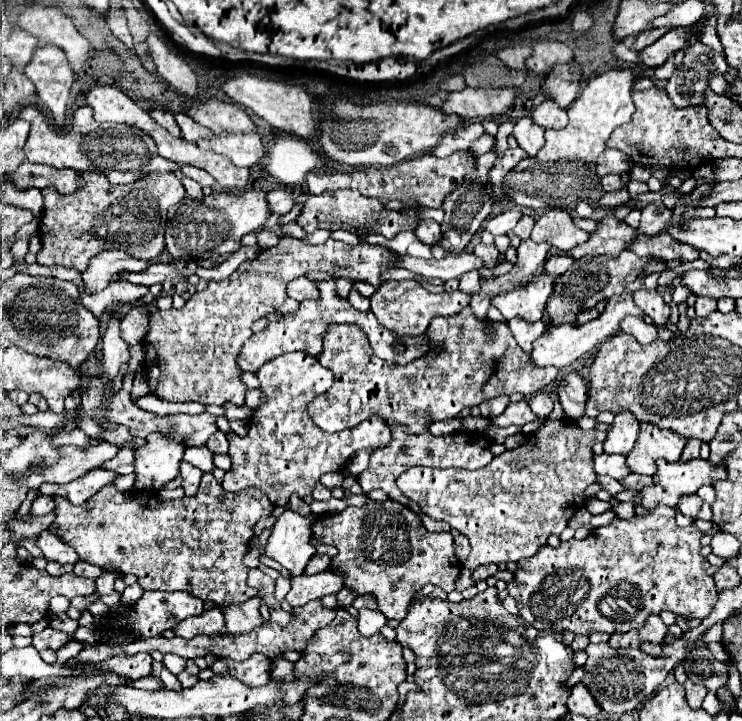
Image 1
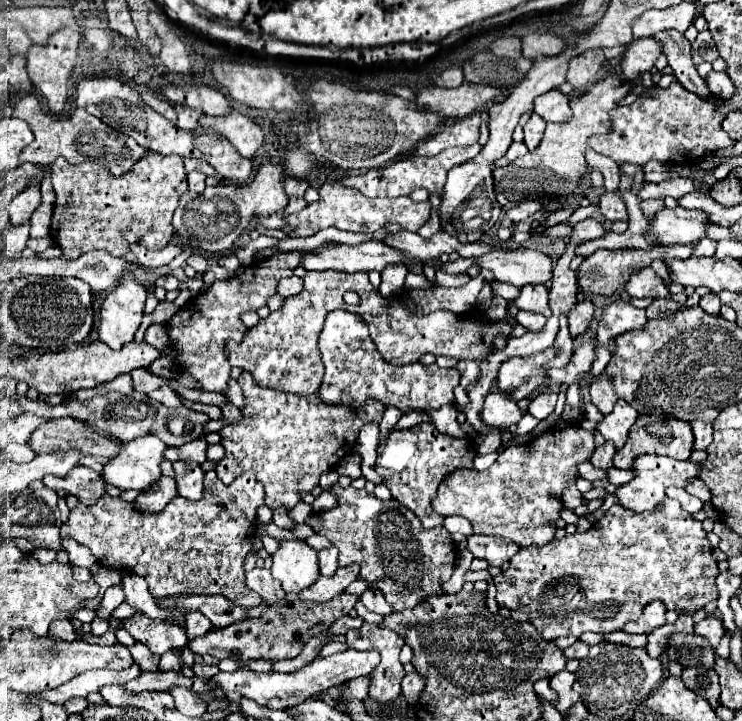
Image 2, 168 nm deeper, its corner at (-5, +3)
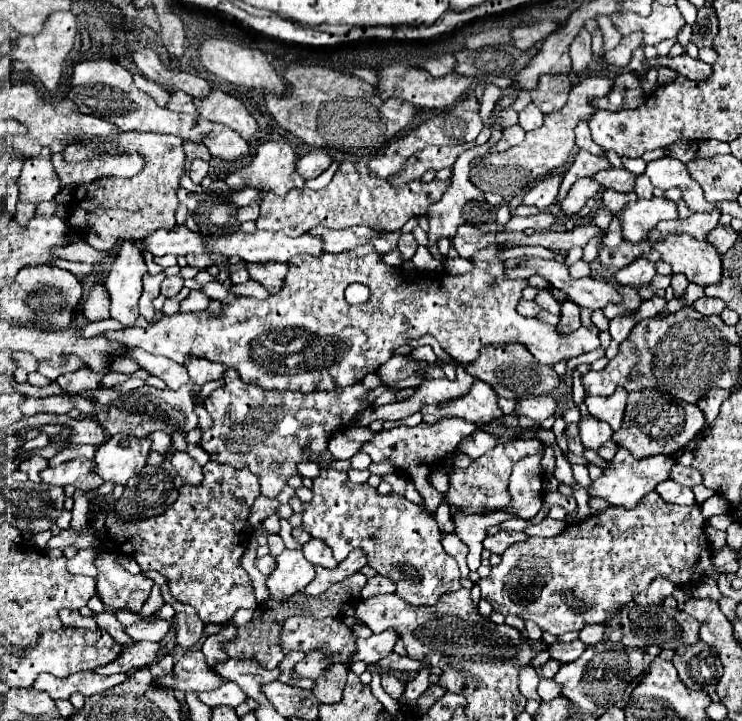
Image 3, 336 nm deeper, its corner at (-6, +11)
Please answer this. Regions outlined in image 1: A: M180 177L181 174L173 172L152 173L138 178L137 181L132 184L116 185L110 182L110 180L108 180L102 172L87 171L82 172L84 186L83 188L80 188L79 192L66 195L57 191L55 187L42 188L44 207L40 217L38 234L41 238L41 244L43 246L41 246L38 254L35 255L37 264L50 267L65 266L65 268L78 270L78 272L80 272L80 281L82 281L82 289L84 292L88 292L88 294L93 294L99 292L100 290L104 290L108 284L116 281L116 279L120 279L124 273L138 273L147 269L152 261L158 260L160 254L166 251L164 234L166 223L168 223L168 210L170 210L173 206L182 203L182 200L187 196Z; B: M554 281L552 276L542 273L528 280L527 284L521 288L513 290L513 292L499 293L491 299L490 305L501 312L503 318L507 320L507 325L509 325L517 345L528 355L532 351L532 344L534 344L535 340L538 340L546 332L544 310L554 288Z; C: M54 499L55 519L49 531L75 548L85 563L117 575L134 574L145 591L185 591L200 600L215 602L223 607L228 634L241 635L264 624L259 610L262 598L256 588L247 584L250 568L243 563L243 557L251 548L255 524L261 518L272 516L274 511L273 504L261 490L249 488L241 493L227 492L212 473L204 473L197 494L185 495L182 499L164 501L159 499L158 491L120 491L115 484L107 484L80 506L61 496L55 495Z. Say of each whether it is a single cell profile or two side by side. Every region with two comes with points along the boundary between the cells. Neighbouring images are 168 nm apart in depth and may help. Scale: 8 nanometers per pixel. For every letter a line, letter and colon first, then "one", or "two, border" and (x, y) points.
A: two, border (150, 262), (117, 248), (111, 248), (94, 255), (80, 273)
B: two, border (544, 320), (531, 321), (513, 317), (507, 321)
C: two, border (257, 595), (255, 594), (239, 603), (228, 603), (221, 606)

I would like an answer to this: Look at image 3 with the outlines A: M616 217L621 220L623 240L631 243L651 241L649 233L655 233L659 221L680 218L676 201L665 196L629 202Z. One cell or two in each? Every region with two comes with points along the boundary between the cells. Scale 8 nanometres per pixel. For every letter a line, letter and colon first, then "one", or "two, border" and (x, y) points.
A: one

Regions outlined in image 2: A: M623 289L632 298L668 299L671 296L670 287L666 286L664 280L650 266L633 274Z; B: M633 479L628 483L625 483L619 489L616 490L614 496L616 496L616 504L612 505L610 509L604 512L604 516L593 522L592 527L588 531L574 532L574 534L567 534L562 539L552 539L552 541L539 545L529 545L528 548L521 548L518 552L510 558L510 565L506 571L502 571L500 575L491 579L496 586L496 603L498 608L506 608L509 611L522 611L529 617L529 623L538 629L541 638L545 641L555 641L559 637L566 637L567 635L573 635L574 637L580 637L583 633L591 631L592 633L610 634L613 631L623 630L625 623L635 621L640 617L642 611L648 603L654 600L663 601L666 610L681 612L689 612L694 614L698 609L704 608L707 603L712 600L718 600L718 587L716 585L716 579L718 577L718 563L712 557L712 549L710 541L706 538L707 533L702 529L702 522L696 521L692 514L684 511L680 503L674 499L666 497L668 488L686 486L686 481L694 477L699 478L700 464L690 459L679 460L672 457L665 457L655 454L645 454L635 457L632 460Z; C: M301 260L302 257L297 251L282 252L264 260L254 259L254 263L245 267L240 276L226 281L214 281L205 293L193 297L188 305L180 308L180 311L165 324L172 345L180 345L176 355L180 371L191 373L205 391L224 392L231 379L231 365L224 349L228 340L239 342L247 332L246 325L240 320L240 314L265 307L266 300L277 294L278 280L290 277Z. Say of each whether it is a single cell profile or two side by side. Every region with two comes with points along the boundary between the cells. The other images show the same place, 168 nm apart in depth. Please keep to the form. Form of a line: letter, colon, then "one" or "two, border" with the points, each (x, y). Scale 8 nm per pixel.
A: one
B: two, border (666, 497), (650, 511), (639, 513), (616, 504)
C: one

